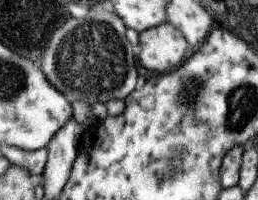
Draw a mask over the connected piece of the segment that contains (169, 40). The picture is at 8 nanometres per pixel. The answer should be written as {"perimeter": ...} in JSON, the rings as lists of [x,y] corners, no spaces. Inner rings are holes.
{"perimeter":[[[167,21],[138,32],[138,45],[138,65],[163,73],[179,66],[191,51],[184,37]]]}

